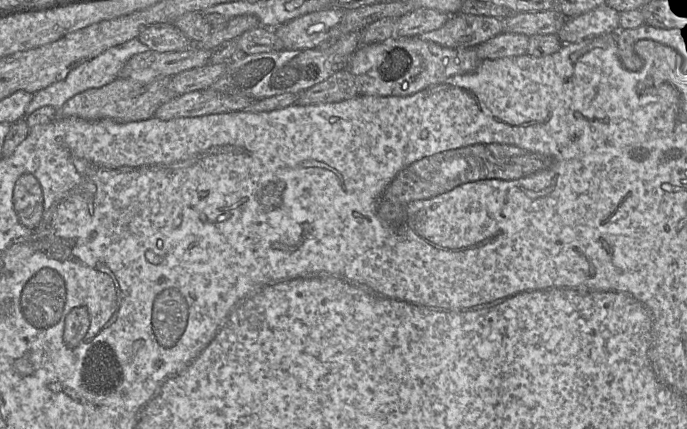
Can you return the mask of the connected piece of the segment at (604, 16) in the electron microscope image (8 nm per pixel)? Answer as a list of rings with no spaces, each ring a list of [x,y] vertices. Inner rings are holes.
[[[604,4],[582,15],[568,18],[557,36],[562,44],[571,44],[616,33],[620,30],[619,19],[620,12]]]

